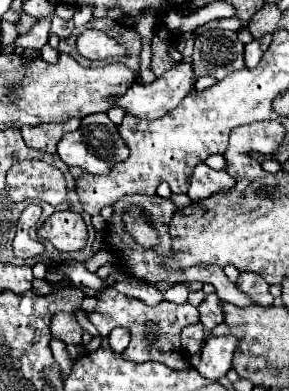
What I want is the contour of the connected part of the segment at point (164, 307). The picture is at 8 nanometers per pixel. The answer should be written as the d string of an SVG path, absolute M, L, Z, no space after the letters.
M113 287L105 289L99 293L99 303L93 313L89 313L89 319L97 327L101 337L107 337L115 327L127 327L131 331L131 343L123 351L123 357L135 363L145 363L145 361L159 361L167 365L173 371L185 371L191 367L189 357L181 349L181 331L187 325L199 323L199 313L193 305L183 303L159 303L155 307L145 305L143 301L135 297L127 297L117 293Z

